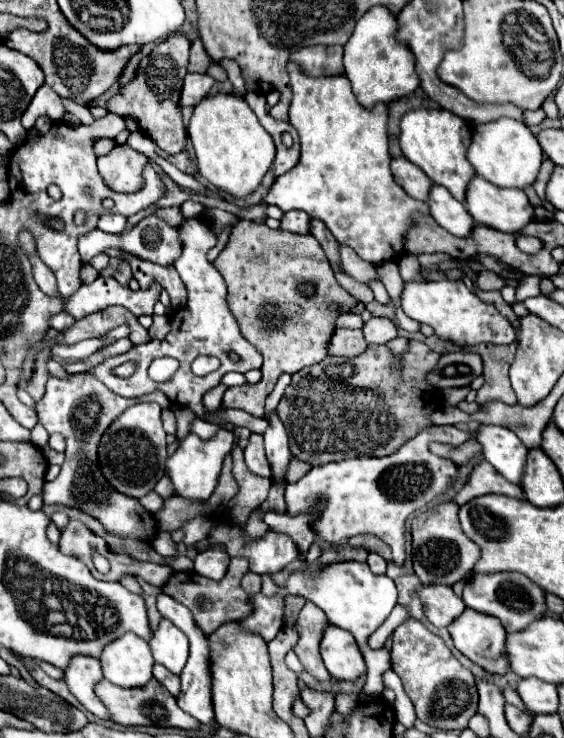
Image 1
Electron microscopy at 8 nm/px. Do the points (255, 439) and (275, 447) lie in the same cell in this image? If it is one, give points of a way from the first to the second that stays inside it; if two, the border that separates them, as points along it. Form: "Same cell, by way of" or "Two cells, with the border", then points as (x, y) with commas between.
Two cells, with the border (263, 435), (265, 453), (268, 457), (269, 467), (272, 469), (271, 479)

